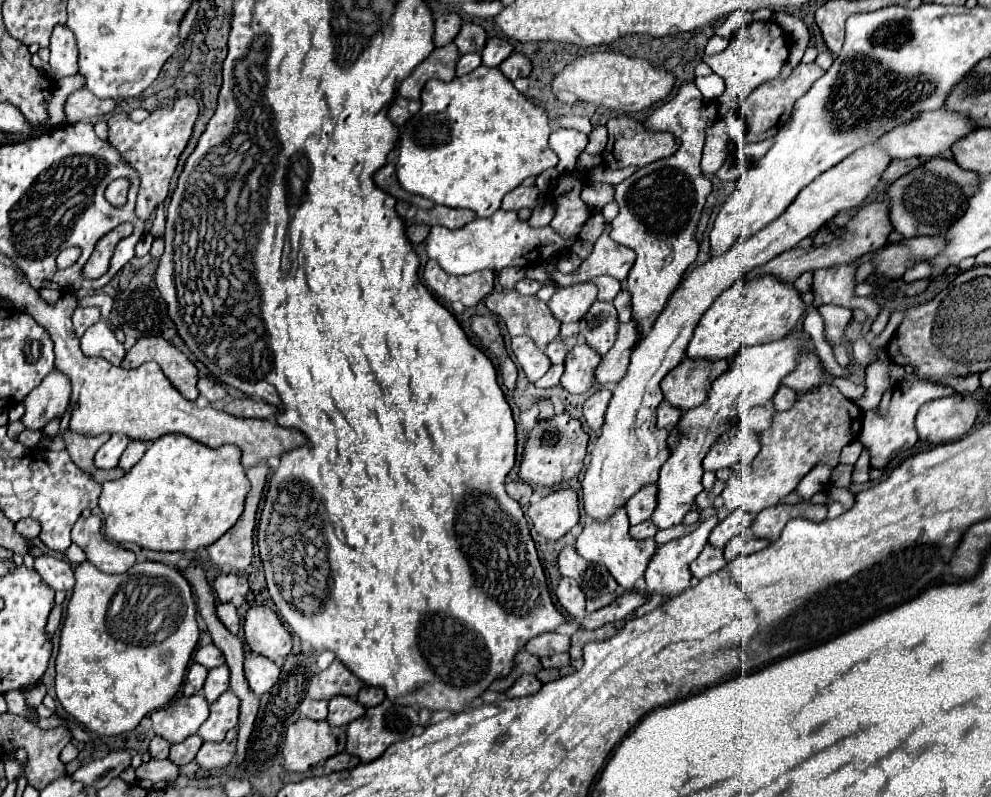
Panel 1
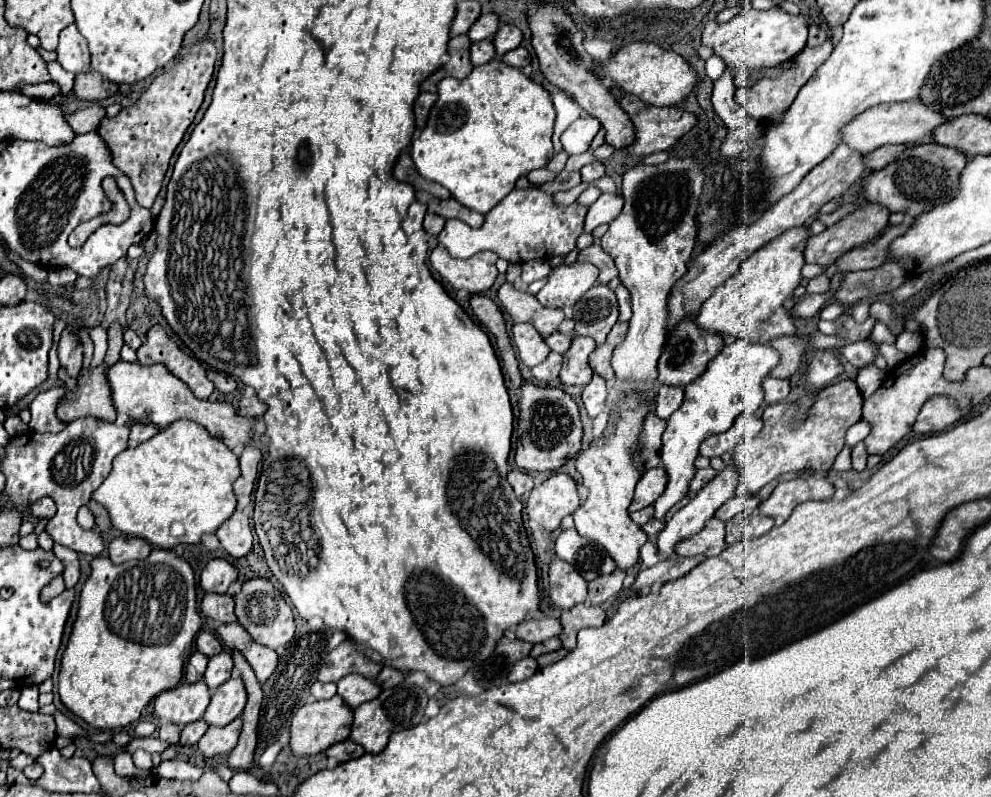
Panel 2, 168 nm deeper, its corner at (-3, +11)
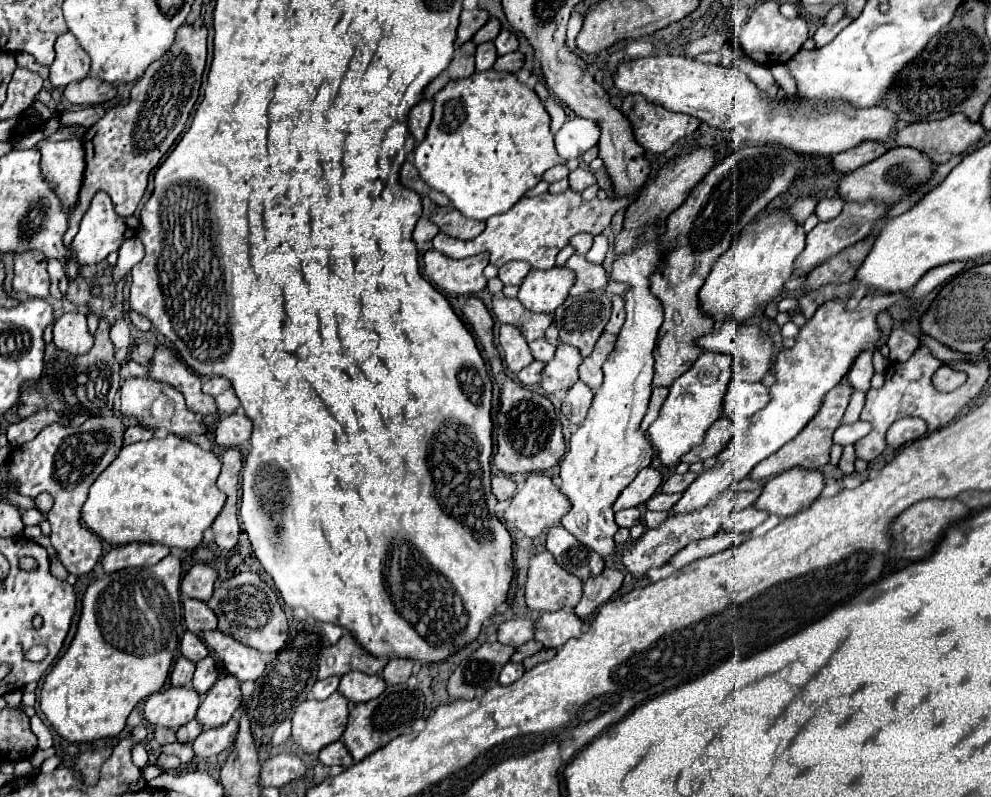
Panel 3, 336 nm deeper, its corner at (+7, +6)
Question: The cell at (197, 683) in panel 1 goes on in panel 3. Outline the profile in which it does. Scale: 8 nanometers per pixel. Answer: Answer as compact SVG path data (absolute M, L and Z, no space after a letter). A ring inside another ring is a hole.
M179 656L177 662L173 664L169 682L171 686L191 686L191 678L195 672L195 664L191 660L187 660L185 656Z

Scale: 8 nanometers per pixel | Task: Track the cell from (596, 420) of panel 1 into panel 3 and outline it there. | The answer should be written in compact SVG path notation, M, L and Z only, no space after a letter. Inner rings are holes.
M579 380L567 390L565 398L561 400L561 412L569 422L581 424L587 416L591 400L593 400L593 390Z

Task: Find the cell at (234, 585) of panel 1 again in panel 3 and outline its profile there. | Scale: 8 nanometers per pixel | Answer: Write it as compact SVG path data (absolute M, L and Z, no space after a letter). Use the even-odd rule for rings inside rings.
M195 564L185 574L185 578L181 580L181 594L187 596L187 598L195 598L195 594L197 594L195 600L207 602L209 598L203 596L203 594L213 594L215 578L217 578L217 572L211 566L207 566L207 564Z

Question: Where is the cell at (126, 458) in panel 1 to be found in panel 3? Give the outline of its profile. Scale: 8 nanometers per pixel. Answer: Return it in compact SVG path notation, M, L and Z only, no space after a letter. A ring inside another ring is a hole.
M131 426L131 428L125 430L125 444L149 440L149 438L153 438L153 430L149 430L149 428L143 428L143 426Z

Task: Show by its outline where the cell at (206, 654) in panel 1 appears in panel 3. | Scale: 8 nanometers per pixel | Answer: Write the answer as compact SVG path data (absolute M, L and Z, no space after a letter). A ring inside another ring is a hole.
M185 632L183 634L183 638L179 642L179 650L191 662L199 662L199 660L203 660L209 654L205 642L197 634L193 634L193 632Z

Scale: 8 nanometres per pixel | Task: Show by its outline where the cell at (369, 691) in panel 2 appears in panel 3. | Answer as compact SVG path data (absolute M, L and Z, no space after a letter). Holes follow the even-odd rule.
M349 672L341 678L339 692L345 694L353 704L367 702L377 698L387 688L385 680L381 680L379 674L363 674L363 672Z

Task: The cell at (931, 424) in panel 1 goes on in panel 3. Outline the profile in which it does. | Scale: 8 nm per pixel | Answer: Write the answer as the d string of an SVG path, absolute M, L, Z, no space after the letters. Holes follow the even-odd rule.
M901 418L893 422L891 428L887 430L887 444L891 448L899 448L909 440L911 442L919 440L921 436L925 436L925 432L927 432L927 424L921 418Z

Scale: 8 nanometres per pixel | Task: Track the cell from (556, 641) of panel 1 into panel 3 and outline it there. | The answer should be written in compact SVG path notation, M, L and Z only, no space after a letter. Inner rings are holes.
M511 618L497 628L497 640L507 646L521 646L533 640L533 622L529 618Z

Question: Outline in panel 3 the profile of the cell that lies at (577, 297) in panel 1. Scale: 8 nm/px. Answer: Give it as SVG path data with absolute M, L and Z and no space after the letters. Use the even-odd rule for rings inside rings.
M553 266L549 270L531 270L529 276L525 276L525 280L519 286L519 300L523 306L545 306L545 308L531 308L533 312L551 314L555 312L557 306L565 302L569 288L573 284L575 276L567 268Z

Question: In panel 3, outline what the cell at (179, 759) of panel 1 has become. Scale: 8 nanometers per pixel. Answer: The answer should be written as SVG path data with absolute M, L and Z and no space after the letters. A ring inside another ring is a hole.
M191 720L189 724L185 724L177 730L177 742L181 742L181 744L193 742L197 738L197 734L201 734L201 730L203 730L203 726L197 720Z

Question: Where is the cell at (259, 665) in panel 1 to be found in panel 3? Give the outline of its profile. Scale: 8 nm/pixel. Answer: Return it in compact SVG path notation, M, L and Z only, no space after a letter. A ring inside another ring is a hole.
M219 630L203 632L203 640L209 650L213 650L215 656L223 662L225 670L233 674L239 682L257 680L263 674L265 662L261 660L261 654L257 650L229 638Z

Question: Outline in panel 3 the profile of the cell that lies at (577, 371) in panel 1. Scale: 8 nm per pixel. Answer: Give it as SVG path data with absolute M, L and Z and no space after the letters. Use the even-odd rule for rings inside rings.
M559 344L557 350L555 350L555 356L551 362L545 364L541 376L541 388L547 392L547 394L559 394L559 392L565 392L569 390L577 380L577 368L581 364L581 354L577 348L573 346L565 346L565 344Z

